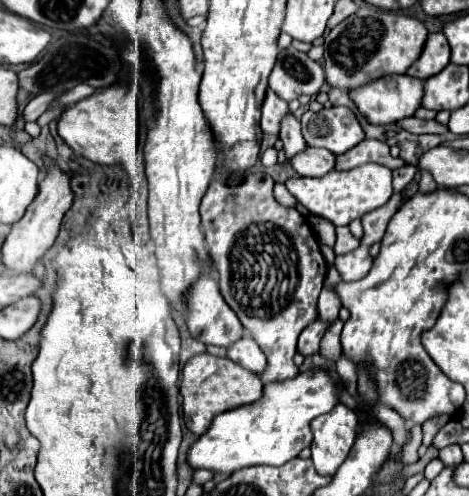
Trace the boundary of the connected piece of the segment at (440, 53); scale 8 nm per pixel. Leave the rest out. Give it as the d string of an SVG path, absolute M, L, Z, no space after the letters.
M433 33L427 37L421 57L417 59L417 63L413 63L409 67L407 75L419 77L419 79L429 79L429 77L437 75L439 71L443 71L449 61L451 61L451 47L445 41L445 35Z

